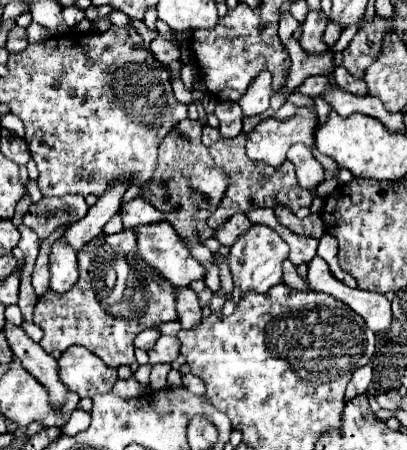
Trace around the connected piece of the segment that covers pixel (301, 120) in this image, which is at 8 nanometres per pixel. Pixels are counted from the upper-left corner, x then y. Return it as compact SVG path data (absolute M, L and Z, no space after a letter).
M298 108L294 118L288 118L280 124L278 118L262 120L246 136L246 154L254 162L264 162L272 168L278 168L286 160L286 152L292 144L302 142L312 148L316 114L308 108Z

